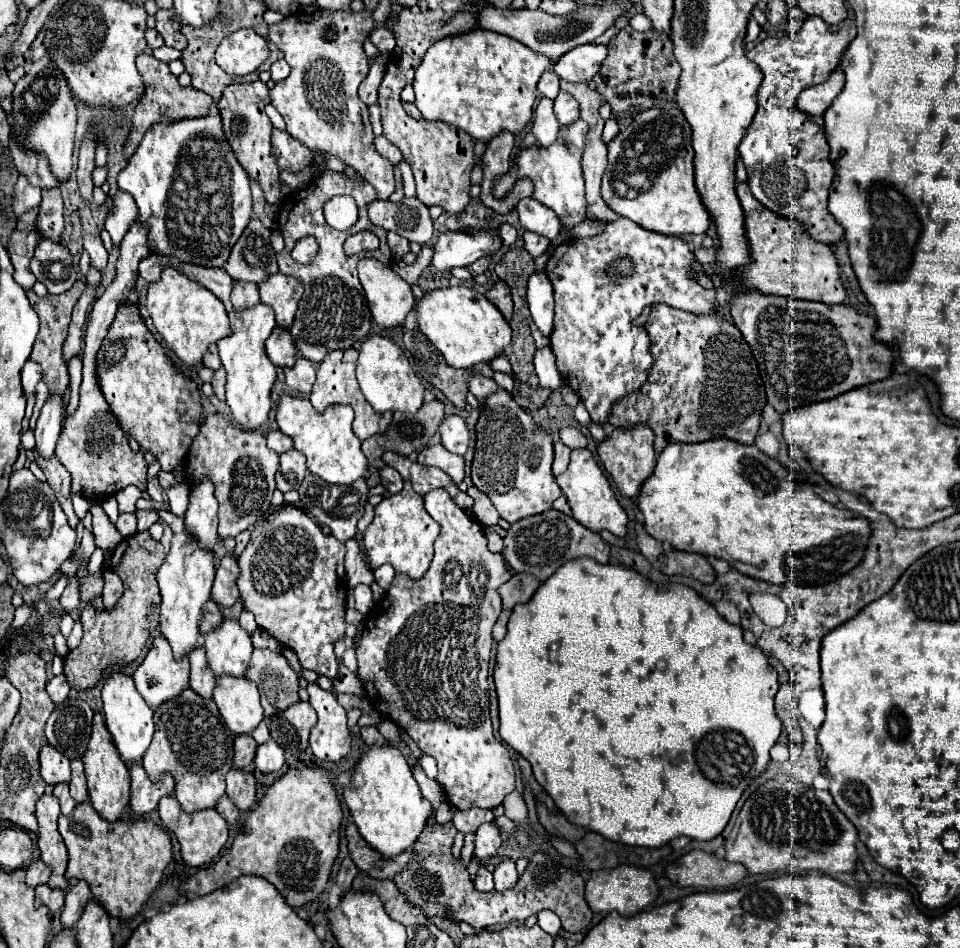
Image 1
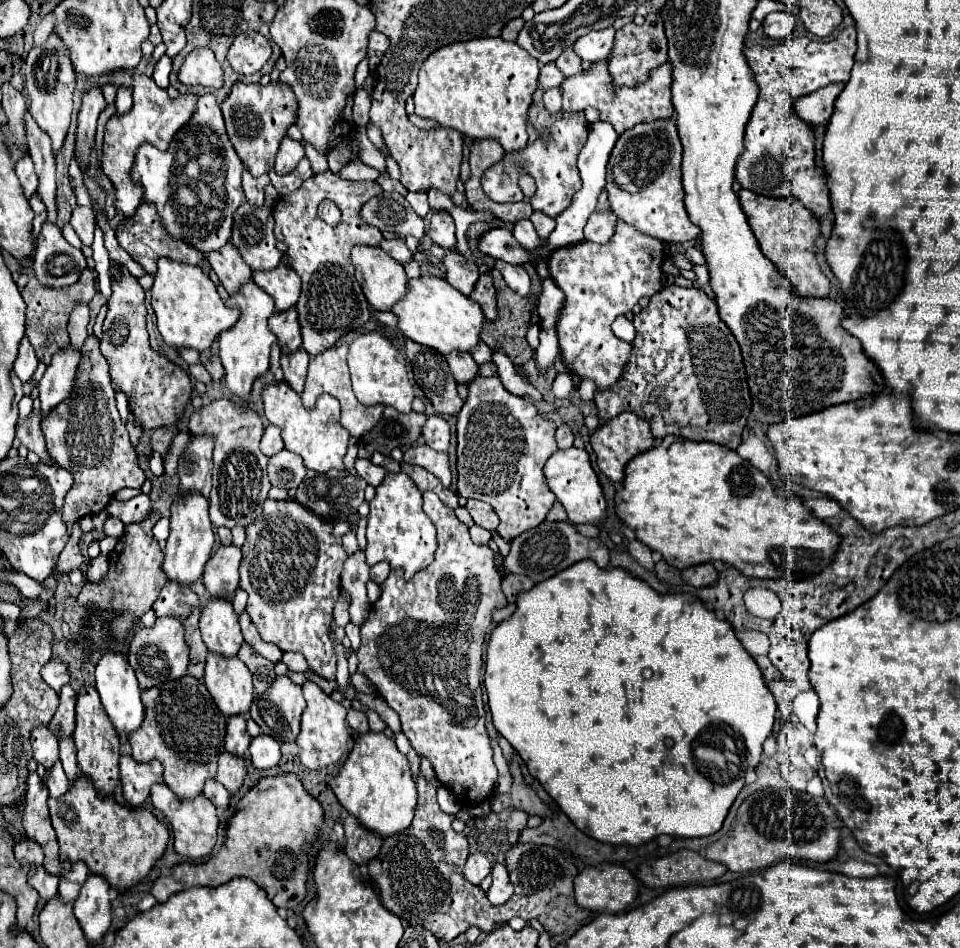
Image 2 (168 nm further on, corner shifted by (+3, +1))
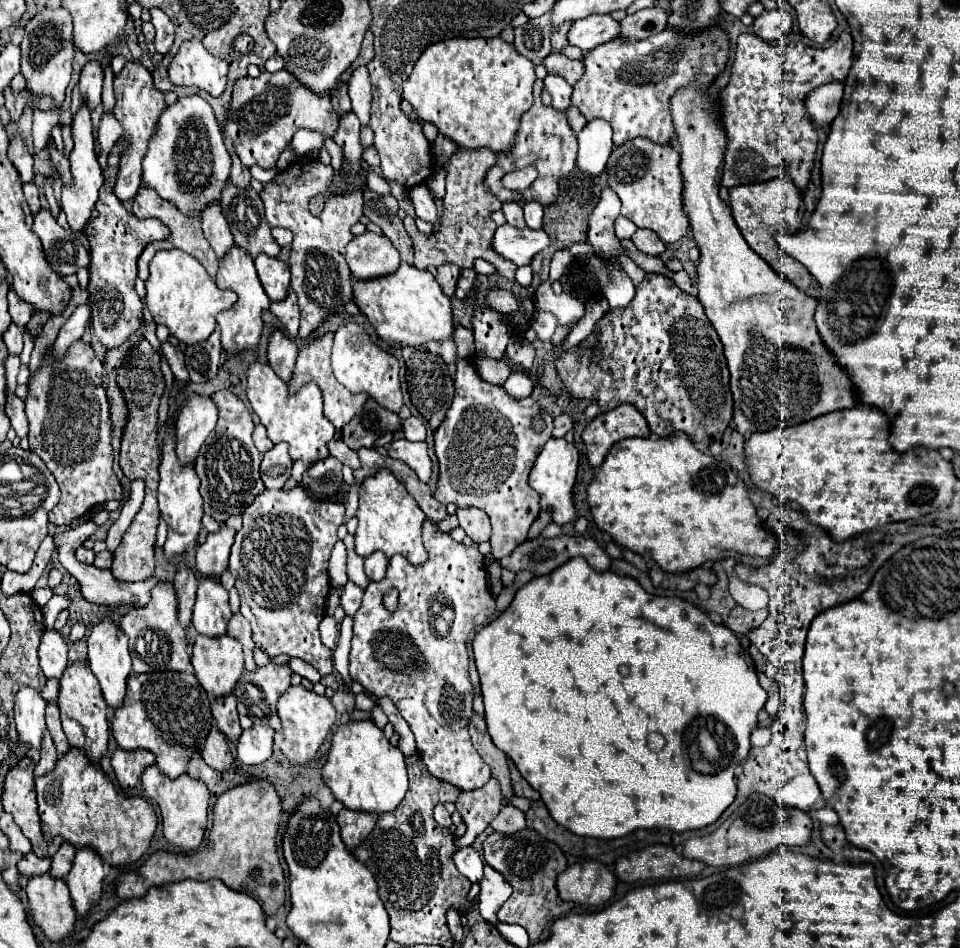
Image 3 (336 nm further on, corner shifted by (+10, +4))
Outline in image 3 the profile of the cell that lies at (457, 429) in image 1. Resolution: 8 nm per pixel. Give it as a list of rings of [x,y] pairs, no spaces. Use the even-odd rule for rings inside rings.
[[[418,417],[404,421],[404,437],[408,441],[426,441],[426,425]]]

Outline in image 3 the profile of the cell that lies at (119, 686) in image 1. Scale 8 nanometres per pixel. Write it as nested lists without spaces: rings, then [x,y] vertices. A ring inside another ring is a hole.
[[[104,619],[102,623],[98,623],[90,637],[88,637],[88,665],[92,669],[92,673],[96,675],[100,687],[102,687],[102,695],[104,701],[110,709],[118,709],[124,703],[126,697],[126,679],[132,671],[130,665],[130,649],[128,649],[128,637],[120,631],[120,627],[116,627],[112,623],[112,619]]]

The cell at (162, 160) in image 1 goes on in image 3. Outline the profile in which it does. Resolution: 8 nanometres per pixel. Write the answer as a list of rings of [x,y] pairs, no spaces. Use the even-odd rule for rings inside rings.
[[[188,95],[178,97],[178,101],[160,115],[158,131],[142,159],[142,183],[154,189],[162,199],[174,203],[184,215],[194,215],[222,199],[230,167],[232,159],[212,107],[200,95]]]

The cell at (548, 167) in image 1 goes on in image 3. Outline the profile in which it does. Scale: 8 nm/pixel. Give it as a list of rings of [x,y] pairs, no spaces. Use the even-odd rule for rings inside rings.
[[[542,79],[536,81],[534,85],[534,105],[522,115],[522,125],[518,129],[518,137],[516,143],[512,145],[512,149],[508,153],[500,153],[494,167],[486,173],[486,187],[504,203],[508,201],[516,201],[516,193],[508,191],[506,187],[502,187],[500,179],[510,173],[510,171],[518,171],[524,169],[528,165],[534,165],[538,171],[536,181],[522,191],[522,197],[526,201],[538,201],[540,205],[552,205],[558,199],[560,193],[560,179],[568,177],[570,171],[576,165],[576,133],[572,131],[572,127],[568,125],[568,117],[566,111],[558,111],[554,107],[546,107],[540,99],[542,93]]]

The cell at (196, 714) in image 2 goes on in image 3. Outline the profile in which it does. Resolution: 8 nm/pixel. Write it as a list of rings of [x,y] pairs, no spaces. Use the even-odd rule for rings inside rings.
[[[146,673],[128,677],[128,693],[124,707],[114,711],[112,735],[120,749],[136,751],[148,749],[156,755],[156,765],[160,773],[170,779],[178,779],[188,771],[188,763],[194,753],[206,743],[212,729],[212,701],[208,693],[200,687],[196,675],[192,673]]]

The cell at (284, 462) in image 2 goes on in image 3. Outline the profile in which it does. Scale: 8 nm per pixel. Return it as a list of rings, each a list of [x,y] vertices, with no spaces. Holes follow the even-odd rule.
[[[278,443],[272,449],[268,449],[260,465],[260,477],[264,481],[264,487],[282,489],[282,485],[290,479],[292,463],[294,461],[288,455],[288,443]]]

